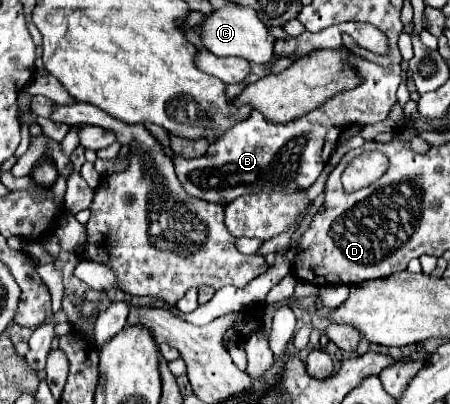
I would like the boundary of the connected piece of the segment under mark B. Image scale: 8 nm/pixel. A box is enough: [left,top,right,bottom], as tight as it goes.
[175,55,401,205]

